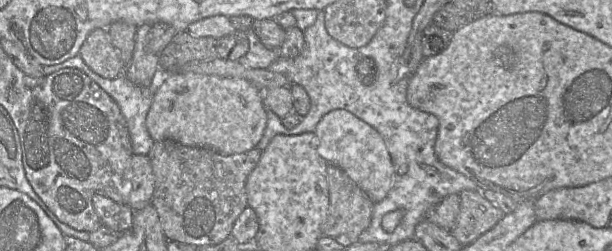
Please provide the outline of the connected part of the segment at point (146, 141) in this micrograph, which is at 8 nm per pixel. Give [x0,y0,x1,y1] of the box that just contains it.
[42,54,156,155]

